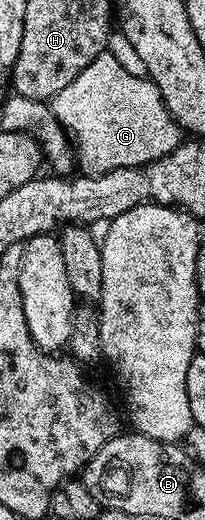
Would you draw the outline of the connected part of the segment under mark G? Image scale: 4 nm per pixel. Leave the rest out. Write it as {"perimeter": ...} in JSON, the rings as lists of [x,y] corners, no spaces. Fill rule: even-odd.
{"perimeter":[[[110,53],[99,55],[86,65],[69,85],[50,100],[49,106],[63,130],[73,140],[78,166],[83,167],[82,170],[88,175],[102,175],[105,171],[122,167],[144,167],[146,163],[173,153],[181,142],[181,128],[169,113],[157,85],[150,78],[129,73],[129,69],[125,69],[125,65],[121,65],[121,61]]]}

